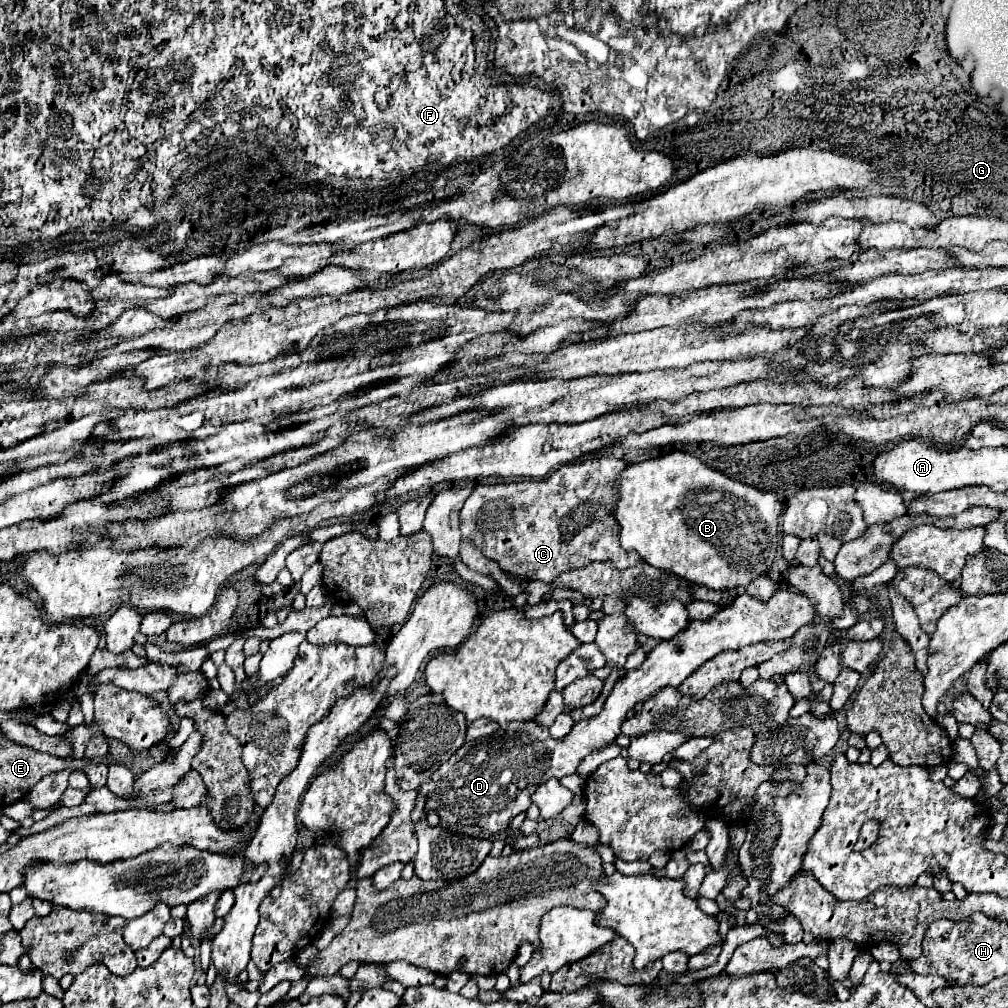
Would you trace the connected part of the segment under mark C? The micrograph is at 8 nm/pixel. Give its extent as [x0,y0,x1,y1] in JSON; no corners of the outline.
[461,456,641,584]

